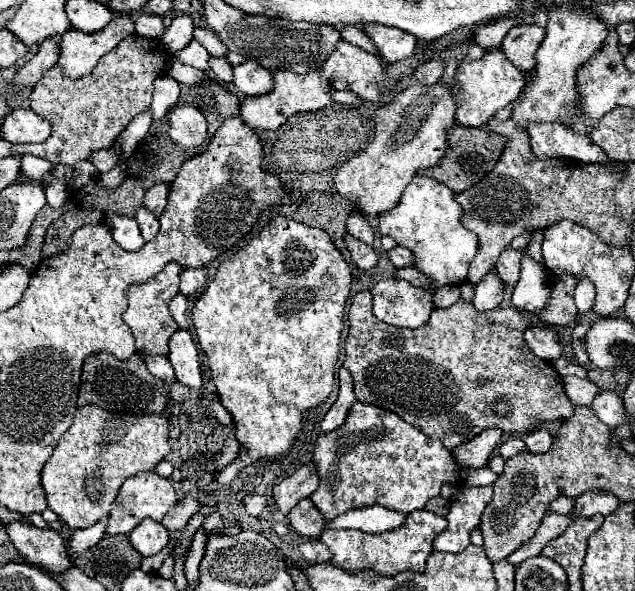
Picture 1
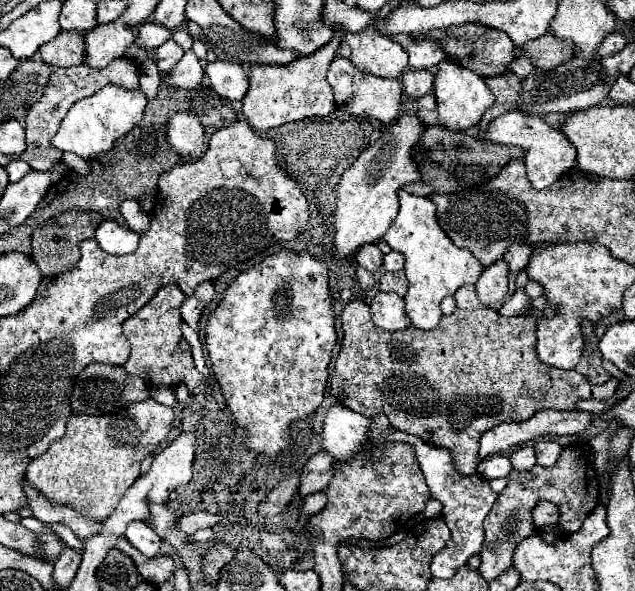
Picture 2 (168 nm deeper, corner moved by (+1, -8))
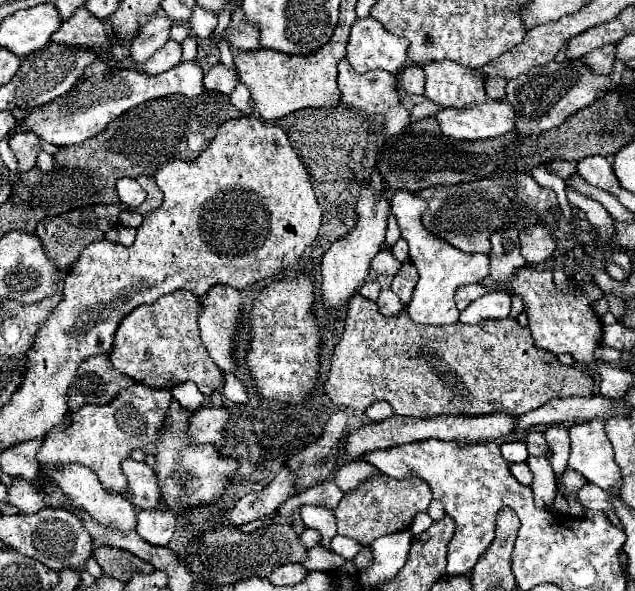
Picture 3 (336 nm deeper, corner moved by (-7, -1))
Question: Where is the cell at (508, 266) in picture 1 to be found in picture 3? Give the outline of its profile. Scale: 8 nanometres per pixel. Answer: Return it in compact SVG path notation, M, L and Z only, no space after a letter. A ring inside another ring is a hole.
M531 224L521 232L521 254L531 266L545 262L553 254L555 246L555 240L543 224Z

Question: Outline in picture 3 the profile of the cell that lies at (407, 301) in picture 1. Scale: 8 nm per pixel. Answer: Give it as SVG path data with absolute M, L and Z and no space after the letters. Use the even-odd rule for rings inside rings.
M381 290L377 306L379 306L383 316L395 316L395 314L399 314L403 310L403 304L401 304L399 296L393 290Z

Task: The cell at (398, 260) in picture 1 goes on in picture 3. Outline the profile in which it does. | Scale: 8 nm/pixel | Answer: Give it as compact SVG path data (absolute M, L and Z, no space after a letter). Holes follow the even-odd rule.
M399 238L397 242L395 242L395 246L393 246L393 256L399 260L399 262L409 262L409 246L407 246L407 242L403 240L403 238Z

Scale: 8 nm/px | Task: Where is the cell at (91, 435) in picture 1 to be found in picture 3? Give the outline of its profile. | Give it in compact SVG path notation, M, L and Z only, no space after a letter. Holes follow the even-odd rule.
M133 384L119 392L107 406L83 406L77 412L69 412L63 424L57 424L37 452L37 462L41 464L69 464L79 462L91 466L109 492L125 494L127 478L121 472L121 460L131 454L131 450L151 446L159 440L159 430L163 428L167 408L171 402L171 392L167 388L149 388L143 384Z

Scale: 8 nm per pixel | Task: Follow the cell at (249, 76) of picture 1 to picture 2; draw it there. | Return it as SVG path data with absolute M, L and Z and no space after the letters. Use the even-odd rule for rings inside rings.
M215 61L207 63L205 73L211 81L211 87L229 101L241 101L247 93L247 73L241 65Z

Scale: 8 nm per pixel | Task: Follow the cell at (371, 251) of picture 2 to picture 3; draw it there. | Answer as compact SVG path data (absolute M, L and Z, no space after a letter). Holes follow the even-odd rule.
M381 250L373 262L371 262L371 268L377 272L377 274L385 274L385 276L395 276L401 268L399 260L393 258L393 254L389 250Z

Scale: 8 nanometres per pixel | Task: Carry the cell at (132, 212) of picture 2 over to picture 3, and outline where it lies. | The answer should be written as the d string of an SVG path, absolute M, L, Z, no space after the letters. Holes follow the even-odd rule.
M121 178L115 188L117 188L117 196L121 204L139 206L145 200L145 190L133 178Z

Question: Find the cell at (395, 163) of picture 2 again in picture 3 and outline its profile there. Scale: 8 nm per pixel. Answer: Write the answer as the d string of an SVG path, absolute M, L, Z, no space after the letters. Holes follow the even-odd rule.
M367 182L355 204L357 228L353 228L353 232L349 232L345 238L333 242L333 246L321 258L321 298L329 314L339 310L351 296L355 296L357 288L369 278L371 260L381 250L381 244L385 242L389 210L391 208L389 208L389 202L385 200L385 194L381 192L377 196Z

